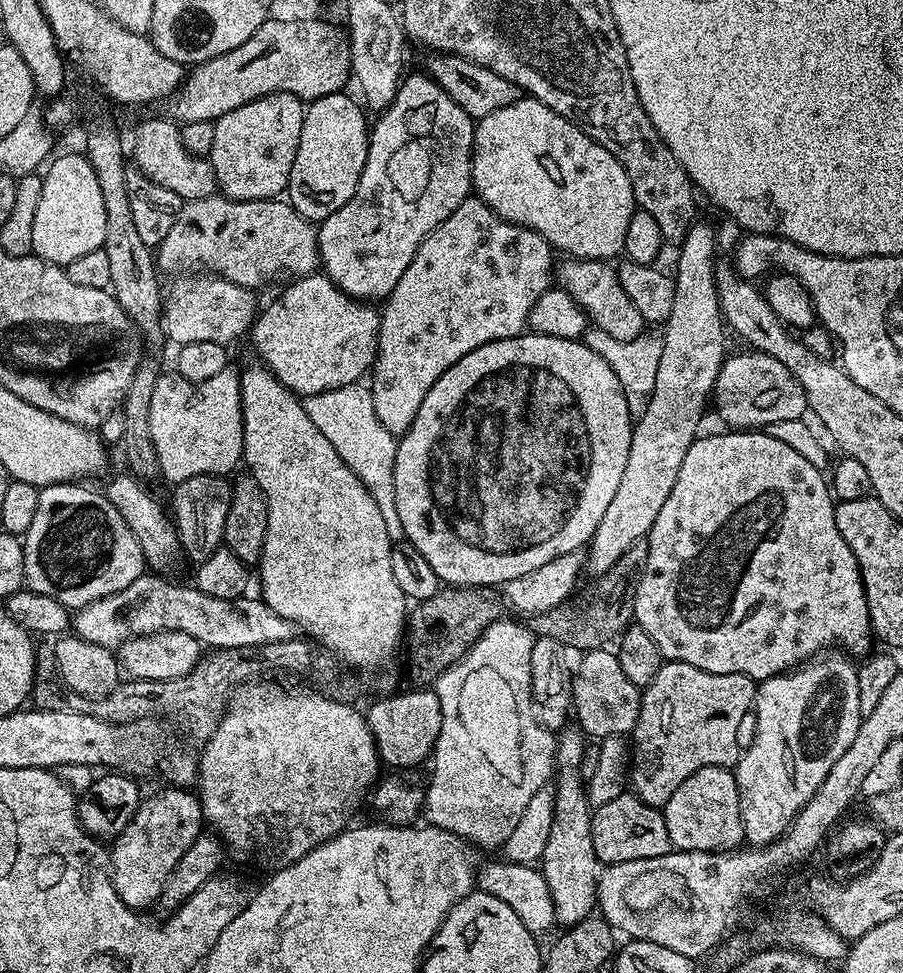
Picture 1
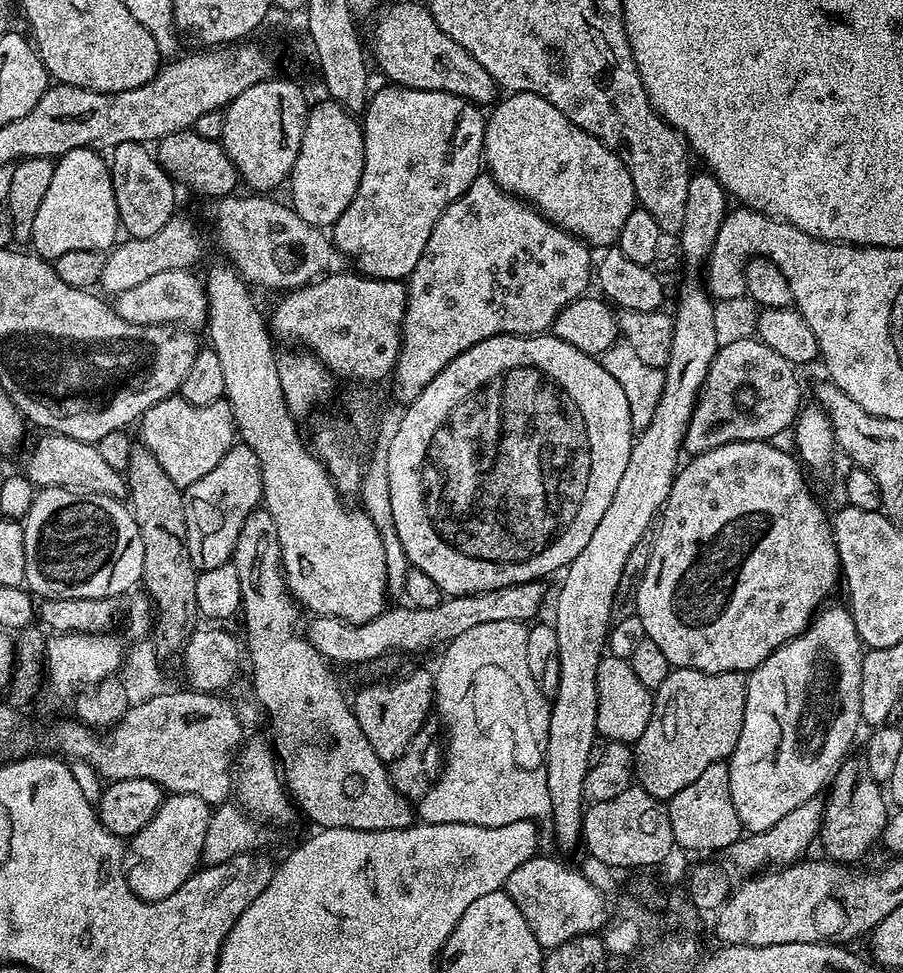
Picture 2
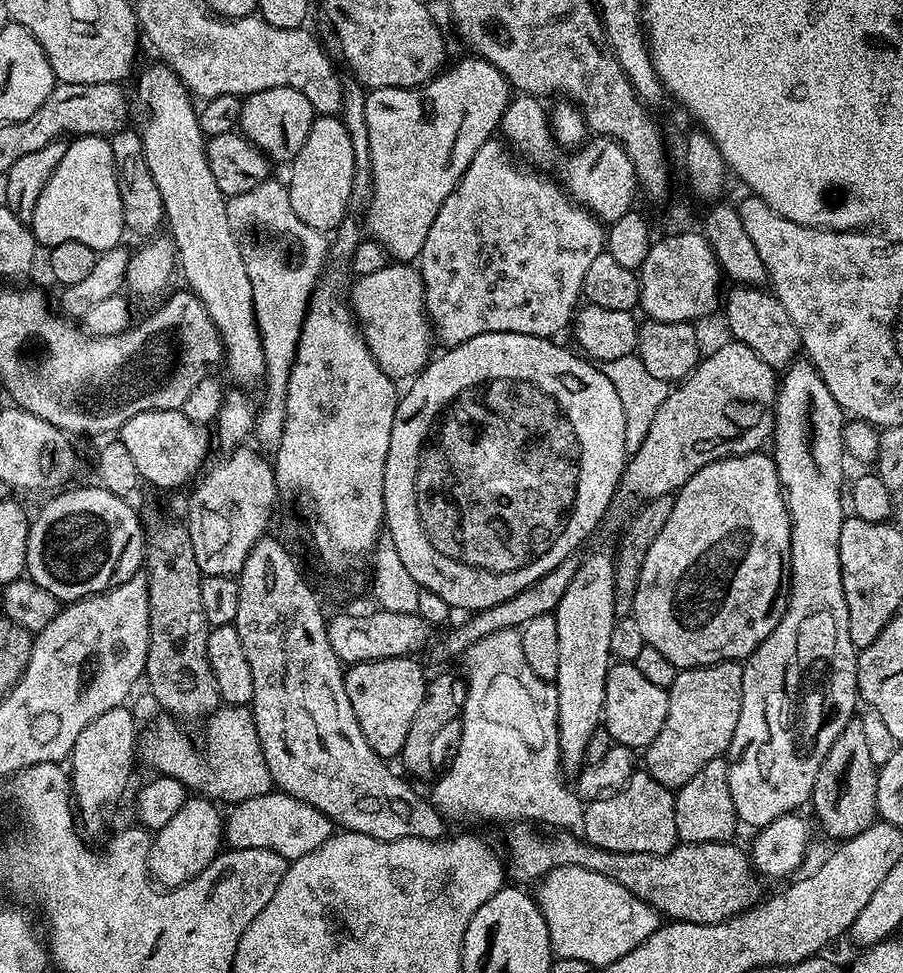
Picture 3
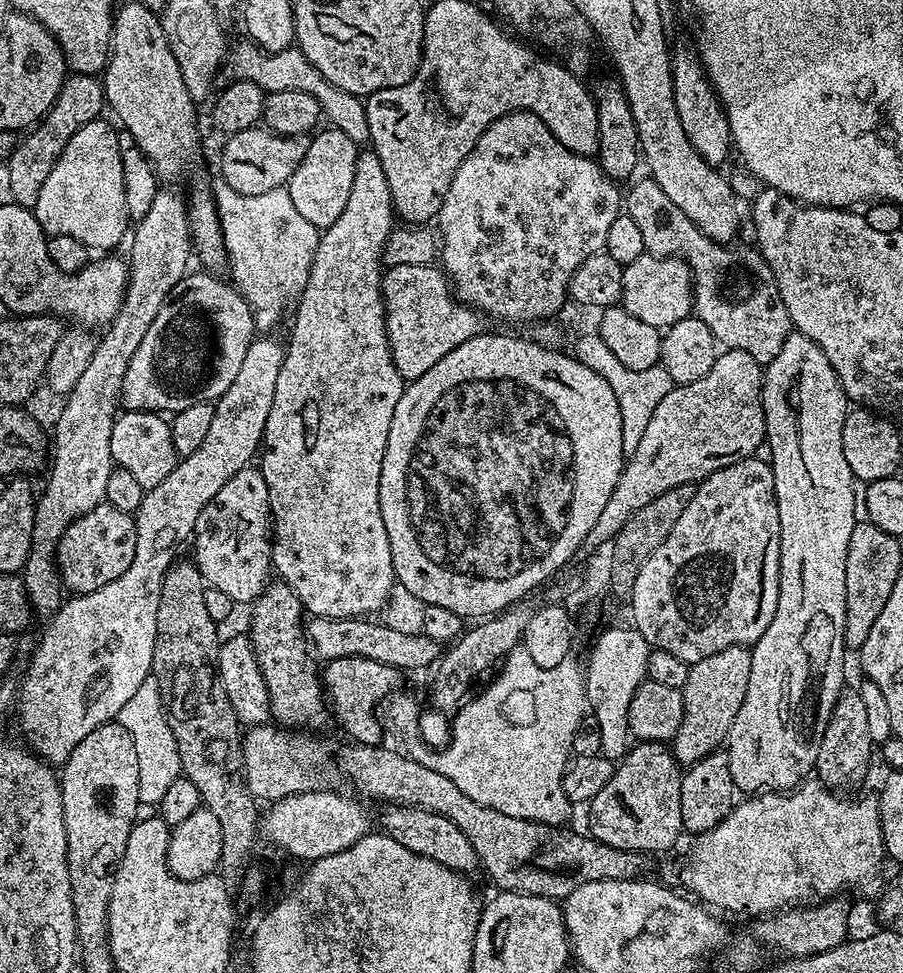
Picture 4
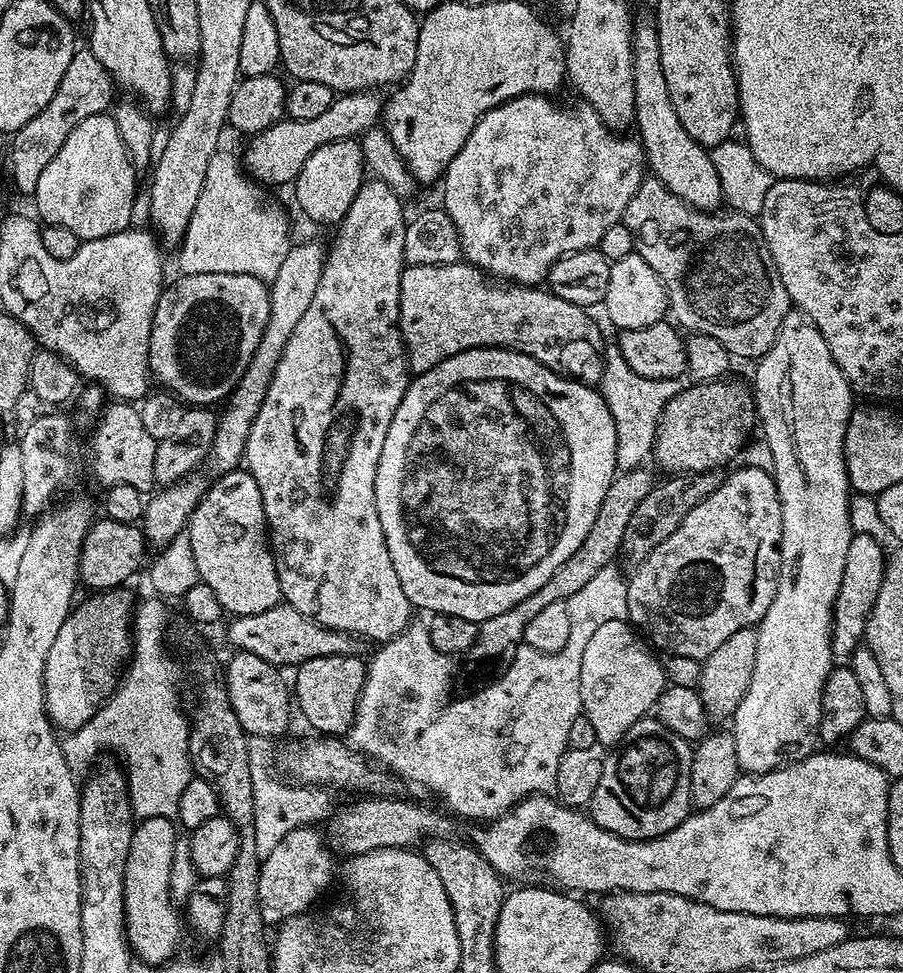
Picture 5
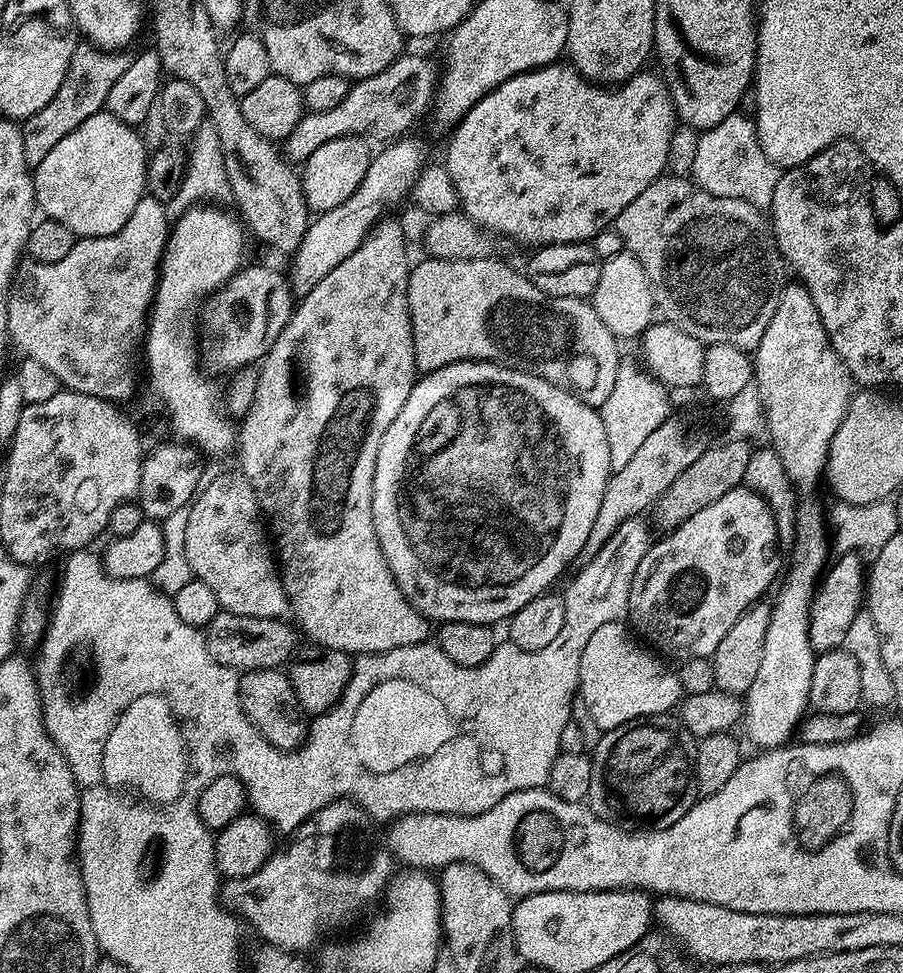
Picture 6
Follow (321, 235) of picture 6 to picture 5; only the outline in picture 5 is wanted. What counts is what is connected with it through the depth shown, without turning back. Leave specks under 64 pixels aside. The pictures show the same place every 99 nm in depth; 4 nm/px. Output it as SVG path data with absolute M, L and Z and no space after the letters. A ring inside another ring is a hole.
M316 242L295 243L287 252L285 261L282 262L278 274L270 282L269 296L270 317L267 318L266 329L259 339L258 348L254 357L247 364L242 378L232 390L232 395L227 397L226 404L229 408L219 413L216 422L216 433L212 449L208 452L207 467L213 468L213 473L223 474L234 472L241 467L244 459L244 447L246 438L250 438L250 426L254 426L254 418L266 398L266 390L270 386L270 380L277 369L278 361L282 358L282 352L289 342L298 321L306 314L315 290L318 290L318 281L324 269L326 250Z

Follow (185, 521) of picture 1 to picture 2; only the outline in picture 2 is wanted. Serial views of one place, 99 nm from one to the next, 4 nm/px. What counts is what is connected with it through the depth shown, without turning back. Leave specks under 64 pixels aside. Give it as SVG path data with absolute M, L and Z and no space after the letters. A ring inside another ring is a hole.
M242 442L233 444L222 462L218 462L218 466L210 470L210 474L198 478L198 482L183 489L183 494L186 542L197 573L214 570L214 566L229 563L246 518L250 518L255 508L261 507L264 499L262 466L258 462L258 454L254 454L254 450L250 450L250 446Z

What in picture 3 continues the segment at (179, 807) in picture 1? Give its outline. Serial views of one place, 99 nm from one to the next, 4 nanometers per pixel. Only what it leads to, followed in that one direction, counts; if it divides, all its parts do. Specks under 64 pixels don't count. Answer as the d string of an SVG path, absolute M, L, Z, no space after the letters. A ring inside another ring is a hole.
M189 798L166 822L166 826L155 829L152 849L148 852L148 875L157 885L165 889L177 888L187 880L193 880L222 851L222 812L207 798Z

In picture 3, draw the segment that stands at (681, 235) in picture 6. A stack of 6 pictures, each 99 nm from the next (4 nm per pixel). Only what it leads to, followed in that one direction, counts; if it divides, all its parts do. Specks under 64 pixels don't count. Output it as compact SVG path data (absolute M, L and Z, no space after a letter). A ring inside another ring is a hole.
M736 286L733 289L733 292L729 296L727 293L726 296L728 328L733 332L732 336L739 343L750 346L750 350L754 350L754 354L761 356L772 368L787 369L797 359L795 356L801 355L802 349L798 330L790 314L786 314L782 302L777 296L769 294L760 286Z

